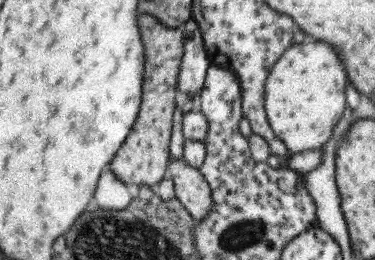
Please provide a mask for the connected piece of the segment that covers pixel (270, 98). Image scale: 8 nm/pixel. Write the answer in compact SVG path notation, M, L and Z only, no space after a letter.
M322 40L294 42L280 55L264 83L264 110L272 131L290 154L320 149L333 136L346 107L349 80L338 50Z

